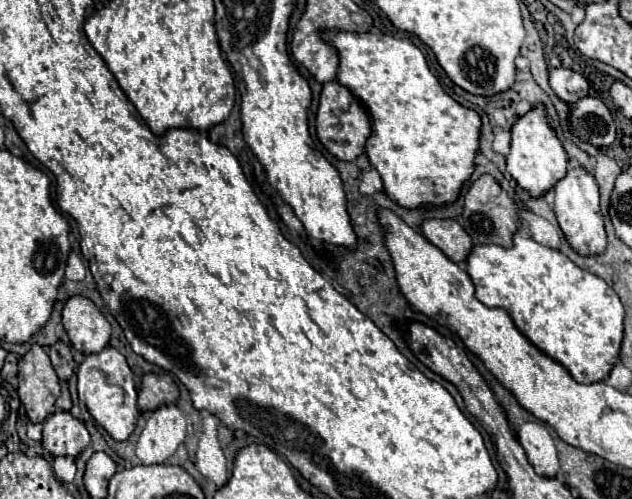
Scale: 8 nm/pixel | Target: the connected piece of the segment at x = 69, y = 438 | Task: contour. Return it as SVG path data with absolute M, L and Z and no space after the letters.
M55 412L43 424L43 448L53 456L77 456L89 444L91 436L83 422L71 412Z

